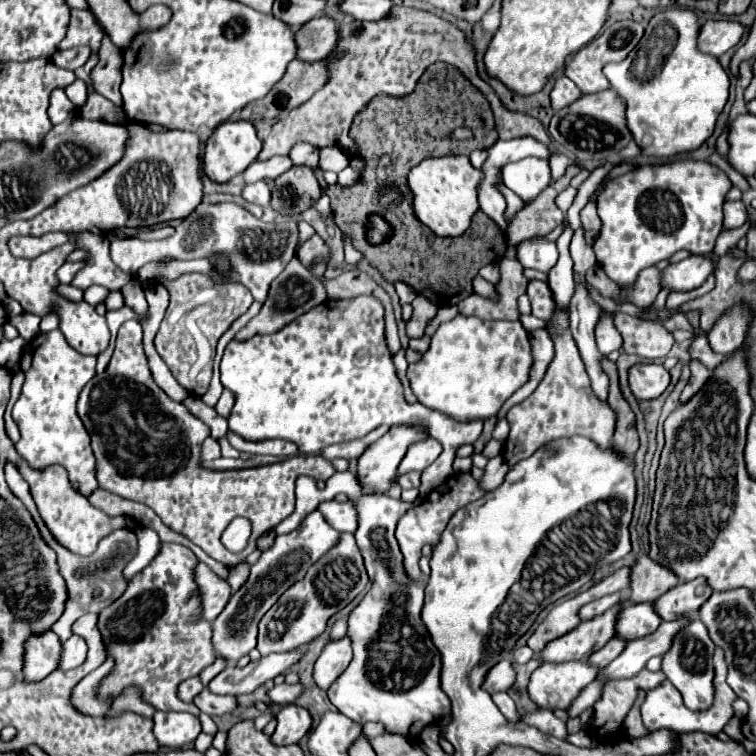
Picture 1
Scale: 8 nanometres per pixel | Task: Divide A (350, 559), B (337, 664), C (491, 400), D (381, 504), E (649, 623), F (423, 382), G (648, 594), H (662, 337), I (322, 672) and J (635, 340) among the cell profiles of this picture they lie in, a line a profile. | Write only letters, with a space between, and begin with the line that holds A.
A
B I
C F
D
E
G
H J

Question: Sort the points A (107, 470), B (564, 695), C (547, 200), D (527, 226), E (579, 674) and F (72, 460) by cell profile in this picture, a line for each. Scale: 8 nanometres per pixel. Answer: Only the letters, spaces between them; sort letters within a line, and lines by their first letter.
A
B E
C D
F

